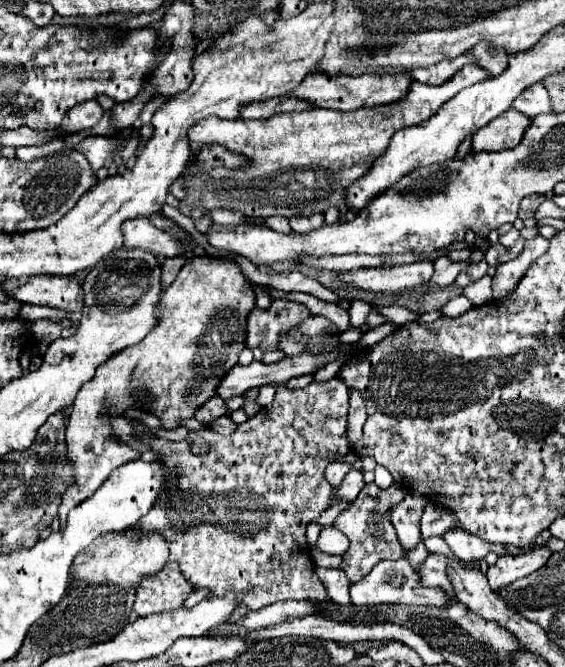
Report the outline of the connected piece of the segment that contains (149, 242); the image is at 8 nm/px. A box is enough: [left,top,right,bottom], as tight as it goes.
[122,217,180,257]

